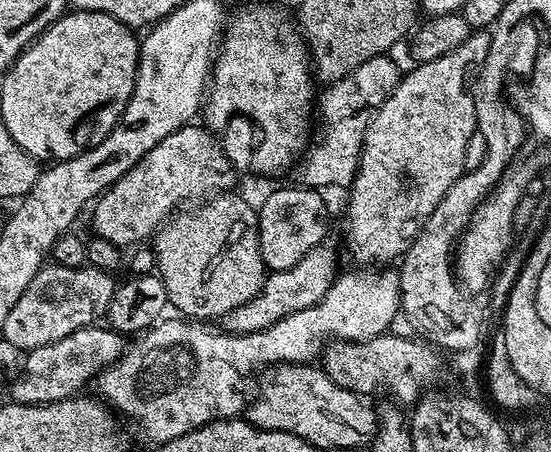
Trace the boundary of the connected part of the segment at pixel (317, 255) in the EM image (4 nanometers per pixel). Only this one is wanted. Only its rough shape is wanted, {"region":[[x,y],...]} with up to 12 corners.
{"region":[[331,240],[222,318],[231,334],[261,332],[313,308],[335,282]]}

